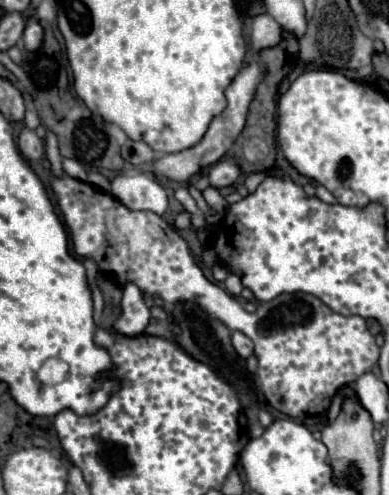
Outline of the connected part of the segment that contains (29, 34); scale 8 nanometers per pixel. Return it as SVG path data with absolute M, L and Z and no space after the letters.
M29 16L25 20L25 30L23 30L23 44L27 52L35 52L41 48L43 42L43 28L35 16Z

